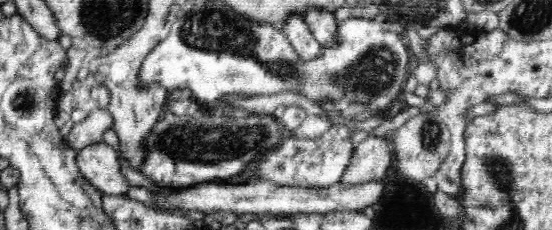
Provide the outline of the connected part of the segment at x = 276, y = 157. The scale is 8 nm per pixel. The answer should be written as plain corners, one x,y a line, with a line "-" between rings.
334,125
316,139
300,139
291,136
287,141
269,151
257,163
258,176
253,179
271,181
279,186
329,187
340,181
345,168
349,165
352,148
352,135
349,127

